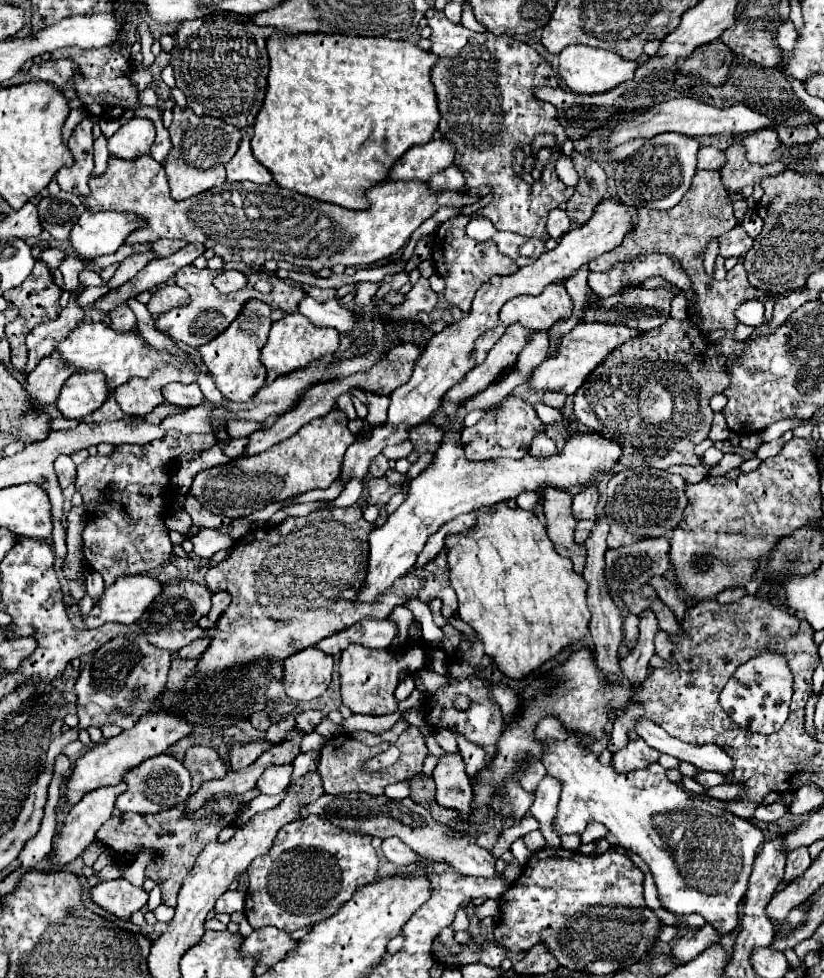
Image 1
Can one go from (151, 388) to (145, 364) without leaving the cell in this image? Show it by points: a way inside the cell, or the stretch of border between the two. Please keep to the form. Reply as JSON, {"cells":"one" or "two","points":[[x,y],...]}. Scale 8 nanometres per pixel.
{"cells":"two","points":[[112,394],[118,387],[129,382],[131,378],[149,379],[163,366],[174,366],[180,372]]}

